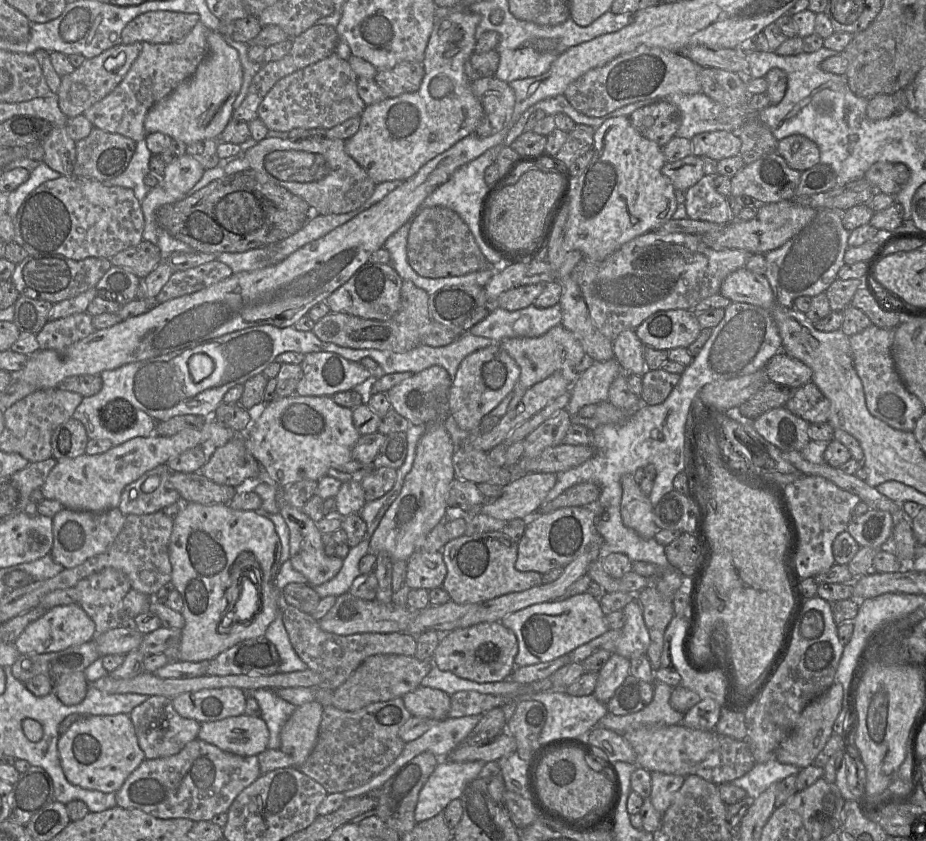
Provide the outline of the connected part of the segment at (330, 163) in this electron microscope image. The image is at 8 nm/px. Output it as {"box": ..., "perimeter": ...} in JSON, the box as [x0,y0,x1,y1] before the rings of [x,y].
{"box":[242,137,376,214],"perimeter":[[[266,137],[242,154],[253,169],[304,199],[315,214],[344,214],[359,208],[374,192],[376,184],[345,152],[345,140]]]}

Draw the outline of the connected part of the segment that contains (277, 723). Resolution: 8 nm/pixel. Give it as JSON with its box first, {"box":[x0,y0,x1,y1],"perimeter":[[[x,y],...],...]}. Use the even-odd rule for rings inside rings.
{"box":[245,689,296,749],"perimeter":[[[256,689],[245,692],[253,697],[260,706],[260,717],[265,721],[269,731],[267,748],[279,749],[280,731],[296,707],[279,697],[275,690]]]}

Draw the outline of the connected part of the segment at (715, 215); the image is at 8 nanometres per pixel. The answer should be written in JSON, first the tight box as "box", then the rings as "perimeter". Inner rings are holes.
{"box":[684,175,732,224],"perimeter":[[[704,175],[684,192],[687,218],[716,224],[727,224],[732,220],[726,197],[714,188],[714,178]]]}

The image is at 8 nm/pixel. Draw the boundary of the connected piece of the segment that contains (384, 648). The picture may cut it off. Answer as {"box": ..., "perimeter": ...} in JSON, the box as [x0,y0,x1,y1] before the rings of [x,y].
{"box":[282,605,416,690],"perimeter":[[[287,605],[282,621],[290,642],[309,670],[319,674],[321,686],[335,690],[370,656],[404,655],[414,656],[416,653],[416,637],[404,632],[392,633],[360,633],[353,635],[337,635],[323,631],[319,621],[311,614],[305,613],[294,606]]]}

